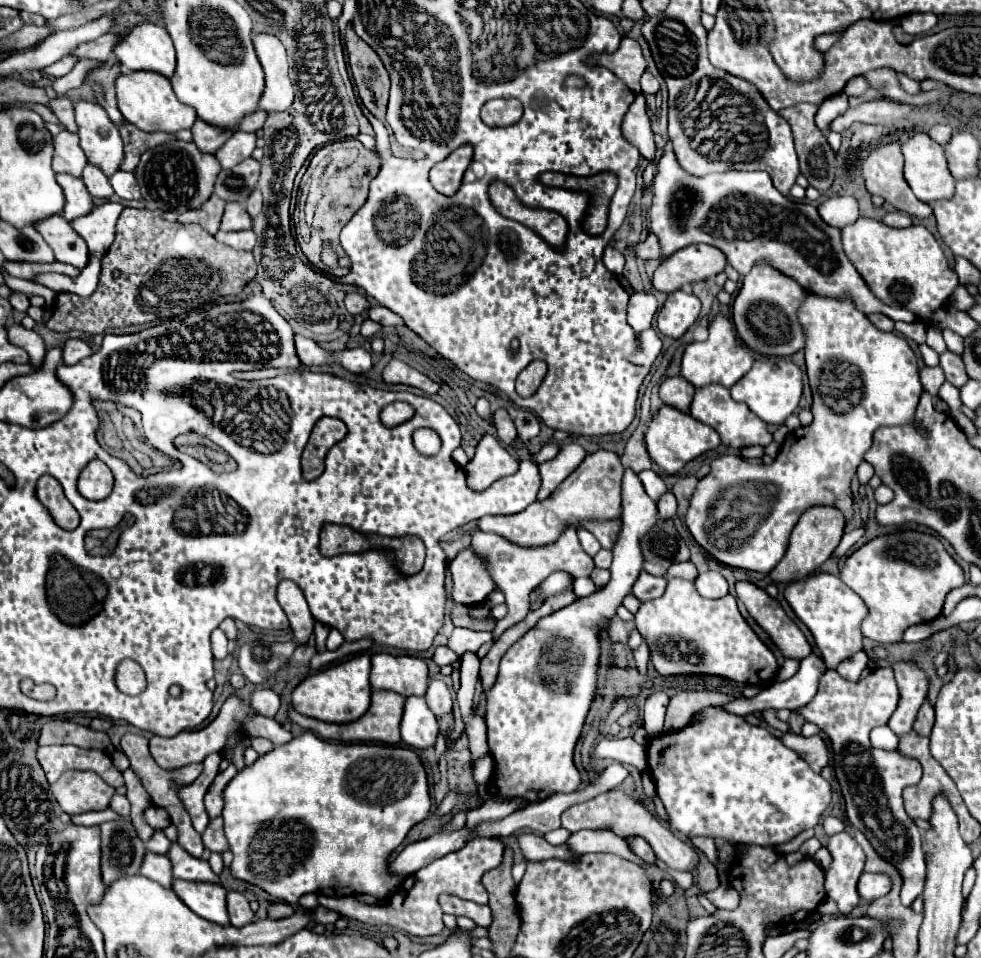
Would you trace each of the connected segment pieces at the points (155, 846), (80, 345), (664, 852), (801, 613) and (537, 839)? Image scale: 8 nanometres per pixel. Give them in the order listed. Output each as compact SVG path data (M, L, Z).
M156 830L152 834L152 838L146 842L146 848L150 852L156 852L156 854L166 854L168 848L170 848L170 840L166 838L166 834L162 830Z
M78 338L66 340L66 344L62 348L62 356L64 356L66 364L76 364L76 362L80 362L82 358L86 358L90 354L92 354L92 348L84 340L78 340Z
M610 790L610 792L604 792L604 794L584 802L584 804L570 806L568 810L564 810L562 813L562 828L566 828L568 832L578 832L578 830L584 830L584 828L588 828L588 830L610 830L620 838L640 836L650 844L656 858L664 860L670 868L692 872L698 866L698 856L696 856L694 848L690 844L682 842L680 838L676 838L668 828L664 828L658 822L658 818L654 814L650 814L648 808L640 800L636 800L636 798L632 798L624 792Z
M820 574L820 576L816 576L814 584L806 590L804 590L804 580L792 582L790 586L786 586L786 594L790 590L792 590L792 593L784 595L784 597L792 610L796 612L796 616L812 632L812 636L816 640L816 646L822 654L822 660L828 668L836 668L844 658L862 650L860 622L864 620L864 614L868 614L868 608L838 576Z
M522 832L516 836L518 846L526 860L536 862L536 860L548 860L548 858L564 858L564 860L574 860L574 856L568 852L568 846L550 846L542 836L536 836L532 832Z

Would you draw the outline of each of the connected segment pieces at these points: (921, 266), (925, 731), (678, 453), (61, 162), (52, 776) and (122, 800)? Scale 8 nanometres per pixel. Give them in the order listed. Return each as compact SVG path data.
M858 218L840 230L844 252L868 288L888 306L914 310L914 314L930 322L936 308L944 306L958 286L958 276L950 270L946 256L936 238L924 226L890 228L874 218Z
M926 700L926 702L922 704L922 708L918 710L918 716L916 716L912 728L914 728L920 736L930 736L932 726L934 726L934 708L932 708L932 704Z
M662 406L658 414L652 418L648 432L646 432L646 448L650 458L666 472L666 474L676 474L678 470L684 468L686 462L694 460L696 456L714 450L720 444L720 438L716 430L710 426L704 426L702 422L694 420L690 414L680 412L672 406Z
M62 128L60 134L52 136L52 144L54 144L54 156L52 156L54 172L66 172L76 178L82 178L86 156L78 144L78 136Z
M44 746L36 750L36 758L50 784L56 782L66 770L92 770L112 788L124 784L124 778L114 768L110 756L100 750L84 750L78 746Z
M114 794L112 800L110 800L110 808L120 814L120 816L128 816L130 814L130 802L126 796L120 796L120 794Z

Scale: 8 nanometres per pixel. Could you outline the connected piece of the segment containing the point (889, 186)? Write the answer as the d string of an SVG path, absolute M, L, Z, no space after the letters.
M890 142L874 148L862 164L866 188L870 194L886 198L886 202L910 216L928 218L932 214L932 208L912 194L910 186L904 182L902 166L904 158L900 154L900 144Z

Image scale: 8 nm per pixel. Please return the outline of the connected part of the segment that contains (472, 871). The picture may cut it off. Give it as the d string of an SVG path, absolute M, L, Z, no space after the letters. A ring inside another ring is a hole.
M474 838L462 850L446 854L444 858L434 860L432 864L428 864L428 866L420 868L418 872L414 872L412 876L408 876L400 884L400 890L388 900L388 904L362 906L352 896L350 898L318 896L318 904L324 908L330 908L330 910L336 910L342 916L366 922L366 924L378 924L378 926L388 924L388 926L392 926L396 930L404 930L406 934L412 934L412 936L434 936L444 930L444 922L442 922L444 912L440 910L438 896L452 894L452 896L472 900L477 904L488 904L488 892L482 886L482 876L488 870L498 868L502 864L502 854L504 854L504 848L498 838Z

